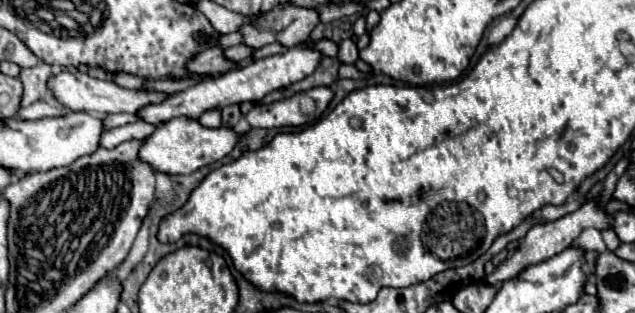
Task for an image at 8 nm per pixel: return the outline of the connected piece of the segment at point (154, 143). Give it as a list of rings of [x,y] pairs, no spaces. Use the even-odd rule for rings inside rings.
[[[172,118],[172,122],[166,122],[158,126],[158,130],[146,138],[144,146],[140,148],[140,158],[148,162],[156,172],[166,174],[192,174],[202,166],[208,166],[226,154],[232,152],[236,142],[240,140],[240,132],[234,128],[206,128],[198,120],[192,118]]]

